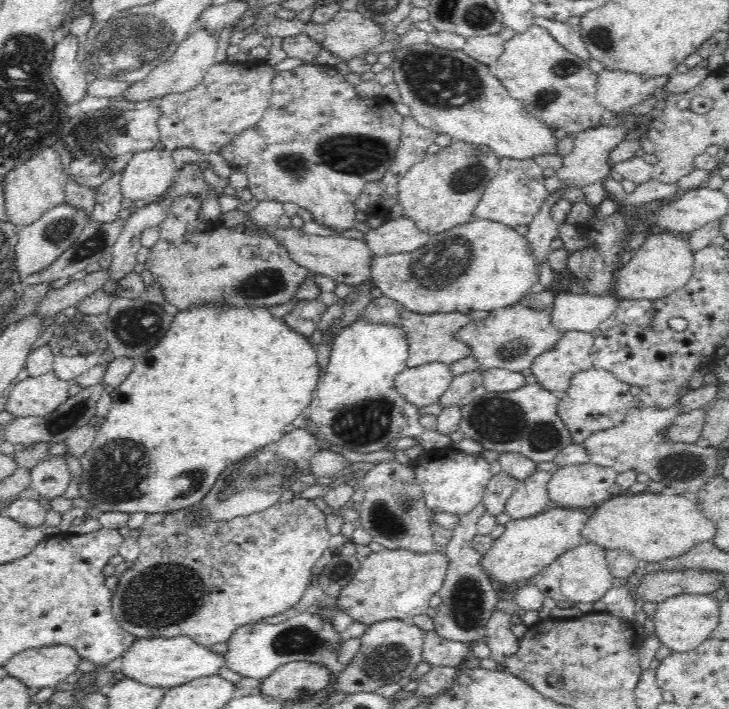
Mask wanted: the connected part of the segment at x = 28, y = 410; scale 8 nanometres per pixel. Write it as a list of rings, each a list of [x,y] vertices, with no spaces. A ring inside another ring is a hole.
[[[54,372],[40,377],[24,375],[7,391],[5,410],[16,417],[44,416],[68,400],[70,382],[58,379]]]

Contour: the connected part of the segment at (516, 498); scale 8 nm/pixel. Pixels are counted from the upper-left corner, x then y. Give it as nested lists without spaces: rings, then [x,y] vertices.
[[[539,471],[518,481],[505,506],[512,519],[536,516],[552,506],[548,496],[548,482],[554,471]]]

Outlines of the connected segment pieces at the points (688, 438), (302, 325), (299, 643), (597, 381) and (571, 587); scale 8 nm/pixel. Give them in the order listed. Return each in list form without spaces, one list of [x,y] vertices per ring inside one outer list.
[[[708,404],[694,411],[681,413],[664,432],[666,439],[674,442],[696,442],[704,428],[706,416],[708,416]]]
[[[300,299],[293,309],[283,316],[283,319],[294,331],[310,337],[318,329],[326,308],[326,304],[317,299]]]
[[[310,611],[290,617],[278,624],[248,623],[238,628],[227,642],[225,666],[243,677],[263,680],[279,666],[294,661],[321,664],[332,673],[343,668],[338,661],[338,652],[344,642],[341,634],[330,621]]]
[[[594,368],[577,373],[568,390],[561,395],[558,403],[558,415],[568,427],[572,435],[572,443],[582,442],[599,430],[606,430],[619,425],[627,410],[632,408],[634,395],[630,393],[630,385],[616,379],[608,370],[598,371]]]
[[[588,543],[564,551],[550,566],[533,577],[536,587],[555,603],[595,603],[600,601],[617,581],[607,566],[605,548]]]

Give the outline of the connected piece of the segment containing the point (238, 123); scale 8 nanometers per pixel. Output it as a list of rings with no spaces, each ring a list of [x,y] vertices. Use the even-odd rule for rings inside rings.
[[[266,60],[242,64],[216,63],[192,90],[168,94],[157,101],[161,109],[158,124],[160,141],[170,153],[193,149],[200,153],[221,154],[244,130],[252,129],[265,116],[273,94],[274,76],[279,71]]]

